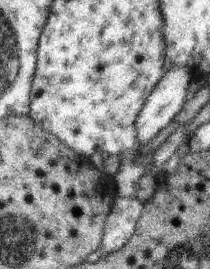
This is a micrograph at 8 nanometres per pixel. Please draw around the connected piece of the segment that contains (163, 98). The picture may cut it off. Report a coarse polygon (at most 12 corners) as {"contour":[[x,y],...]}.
{"contour":[[163,73],[138,113],[138,146],[154,144],[182,110],[192,76]]}

